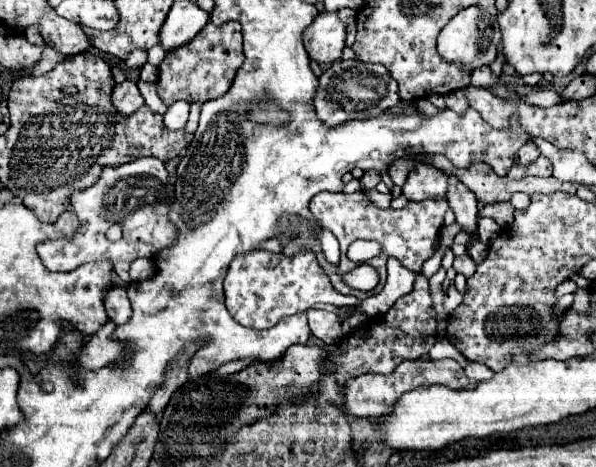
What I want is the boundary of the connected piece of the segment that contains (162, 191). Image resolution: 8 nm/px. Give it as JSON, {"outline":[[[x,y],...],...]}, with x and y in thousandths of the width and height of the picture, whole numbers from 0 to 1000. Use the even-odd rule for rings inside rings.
{"outline":[[[237,336],[220,349],[173,362],[166,383],[139,405],[126,409],[116,422],[122,456],[133,469],[133,490],[119,512],[72,516],[62,525],[62,546],[82,580],[122,580],[149,559],[183,555],[190,563],[193,585],[206,606],[216,606],[216,567],[233,550],[253,550],[273,529],[287,529],[294,520],[297,490],[284,478],[280,452],[287,448],[287,430],[294,426],[290,400],[284,396],[280,362],[273,345],[260,336]],[[193,478],[203,478],[206,507],[190,520],[176,512],[176,495]]]}

